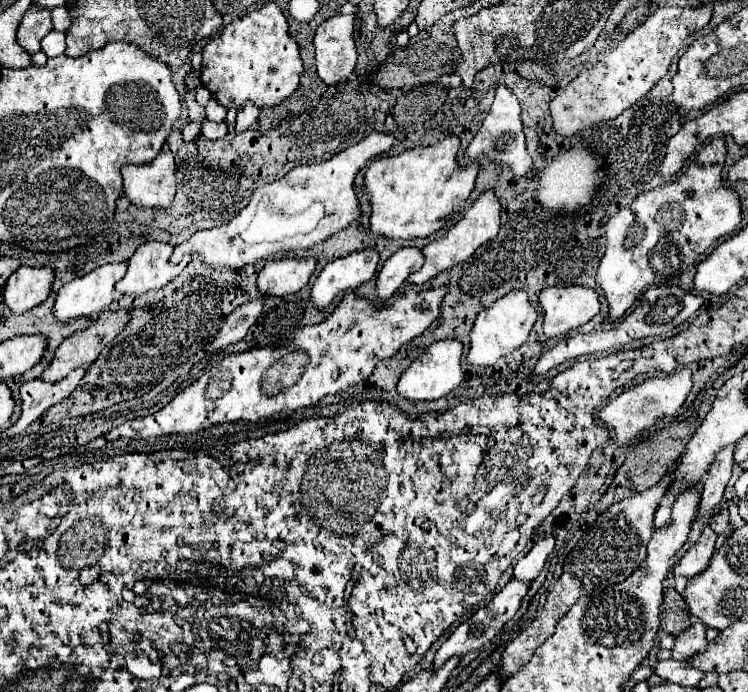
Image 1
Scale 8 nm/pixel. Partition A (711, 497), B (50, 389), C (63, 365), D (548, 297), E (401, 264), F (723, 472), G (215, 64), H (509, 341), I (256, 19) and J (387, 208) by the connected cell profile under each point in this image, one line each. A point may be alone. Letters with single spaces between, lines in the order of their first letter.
A F
B
C
D
E
G I
H
J

